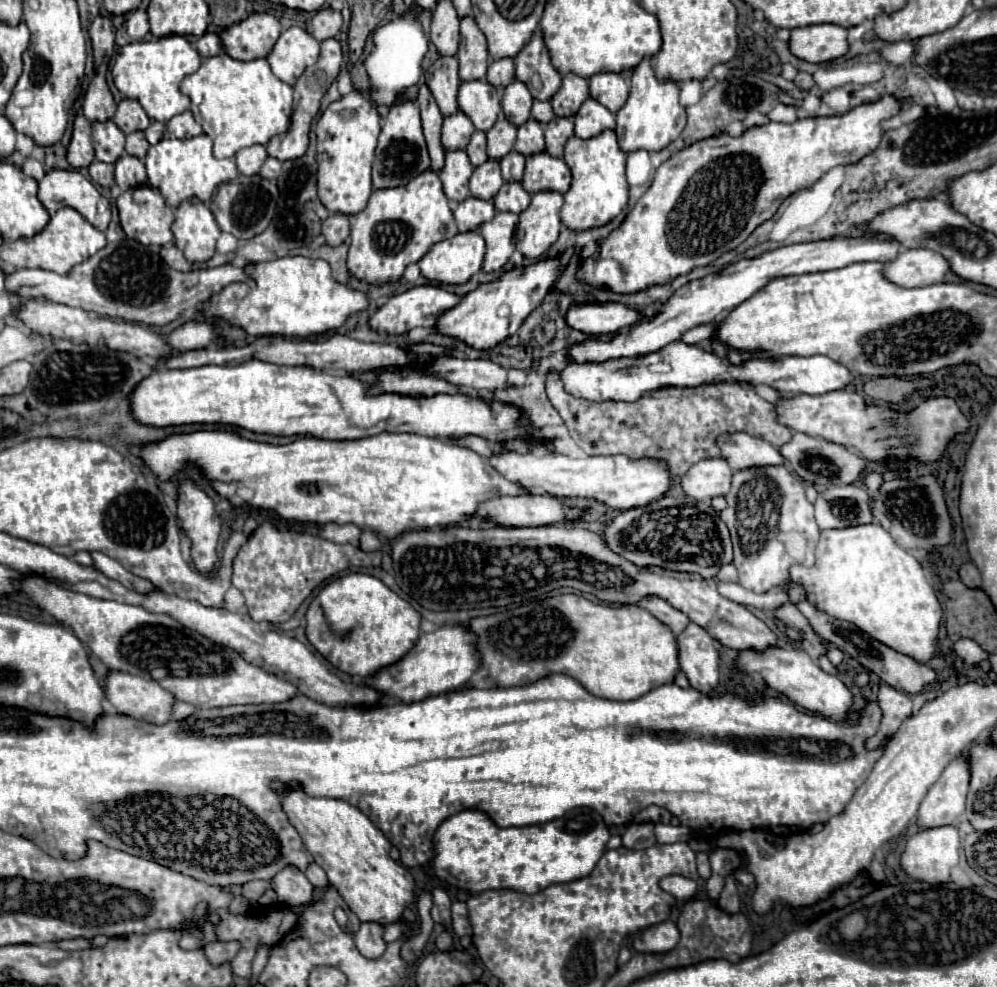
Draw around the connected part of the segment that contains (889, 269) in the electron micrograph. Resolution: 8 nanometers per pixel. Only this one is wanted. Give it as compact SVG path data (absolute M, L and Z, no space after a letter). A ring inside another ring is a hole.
M926 248L904 250L894 262L886 262L886 278L902 288L920 288L936 282L944 282L944 276L950 272L950 262Z

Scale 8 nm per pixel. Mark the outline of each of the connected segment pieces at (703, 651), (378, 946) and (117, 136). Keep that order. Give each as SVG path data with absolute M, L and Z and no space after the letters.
M690 624L680 636L680 666L690 686L706 696L714 696L718 688L718 650L716 640L698 624Z
M362 922L360 930L354 934L354 942L362 956L366 958L380 958L386 950L384 944L384 926L378 922Z
M112 120L92 124L92 142L100 162L114 164L124 154L124 132Z

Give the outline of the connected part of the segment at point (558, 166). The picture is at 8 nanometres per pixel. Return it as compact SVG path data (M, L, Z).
M540 152L526 158L526 172L522 178L522 186L528 194L554 190L554 192L568 192L570 188L570 168L562 158L554 158L548 152Z

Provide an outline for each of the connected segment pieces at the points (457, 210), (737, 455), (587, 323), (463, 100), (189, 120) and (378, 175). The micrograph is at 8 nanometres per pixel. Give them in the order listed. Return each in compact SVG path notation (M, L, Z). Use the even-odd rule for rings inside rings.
M466 198L460 204L454 206L454 218L458 224L458 232L470 232L470 230L478 230L484 222L488 222L490 218L494 218L496 208L492 202L480 200L480 198Z
M744 432L724 434L722 438L718 438L718 444L722 446L722 456L728 458L730 466L734 466L734 472L784 464L784 456L780 454L780 450L770 446L766 440L754 438Z
M620 302L606 304L576 304L568 310L566 322L584 334L610 334L622 328L630 328L644 316Z
M486 80L462 82L458 92L458 110L474 122L476 130L488 132L502 112L498 90Z
M190 110L184 114L178 114L166 122L166 136L170 136L170 138L192 138L192 136L200 136L200 134L202 134L202 126L194 120Z
M396 102L390 108L386 120L382 122L382 132L378 136L376 156L372 164L372 186L376 190L406 186L412 178L416 178L428 168L430 168L430 158L428 158L428 150L422 134L420 110L414 102Z

